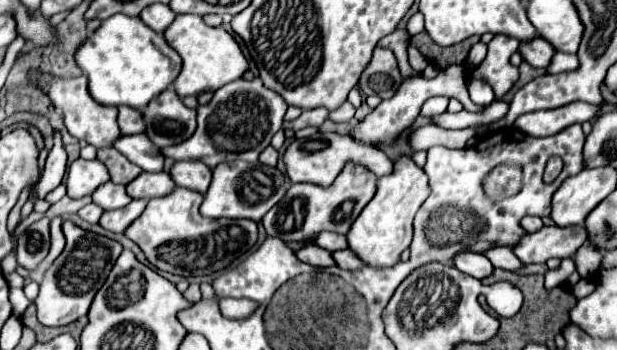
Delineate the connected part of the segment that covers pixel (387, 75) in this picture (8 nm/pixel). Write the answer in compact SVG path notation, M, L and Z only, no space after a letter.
M376 47L370 63L360 73L358 89L364 95L378 95L380 99L390 99L402 83L402 75L396 65L396 57L388 47Z

